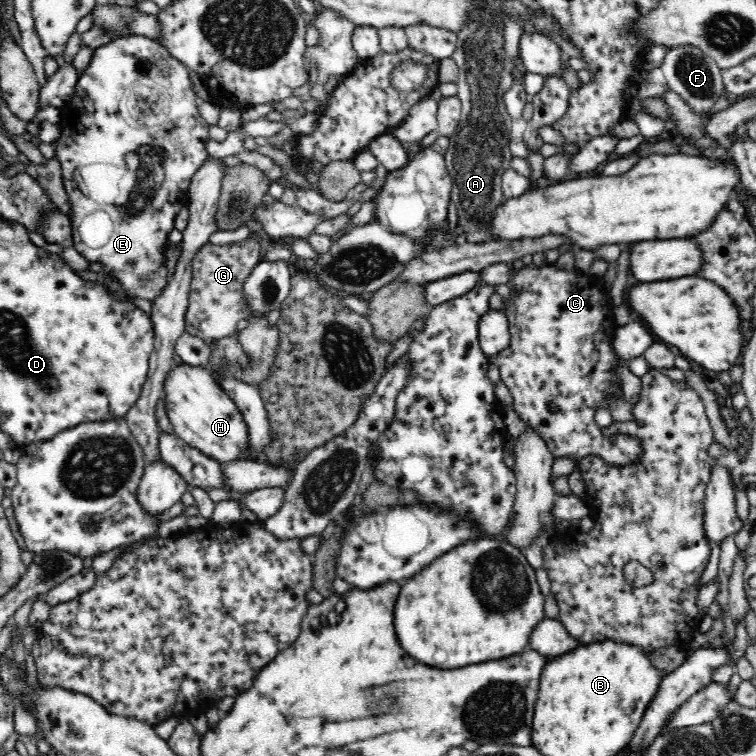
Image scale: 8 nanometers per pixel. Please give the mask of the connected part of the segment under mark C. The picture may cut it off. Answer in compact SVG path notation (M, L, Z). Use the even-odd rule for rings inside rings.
M527 262L525 265L512 274L512 290L510 306L504 304L502 310L505 311L510 323L510 344L503 350L498 352L495 356L495 364L498 367L501 380L509 388L509 392L513 398L513 409L518 413L518 417L524 422L524 425L533 428L547 444L547 447L552 451L554 458L560 458L563 456L572 457L574 461L574 467L577 469L577 464L580 459L588 456L602 457L605 462L610 463L616 467L623 467L630 463L637 463L639 458L642 457L643 450L640 444L639 438L634 436L628 436L627 434L615 434L614 436L604 436L601 433L601 427L594 420L596 416L596 409L602 406L608 407L608 402L612 400L612 396L618 396L620 394L620 373L618 373L618 364L621 360L614 347L612 347L612 340L618 327L616 320L614 319L614 313L612 313L612 305L610 304L610 290L611 287L607 286L601 280L594 278L592 274L584 274L579 272L577 268L569 272L568 270L561 270L560 267L556 267L554 264L547 263L541 267L538 267L532 262Z

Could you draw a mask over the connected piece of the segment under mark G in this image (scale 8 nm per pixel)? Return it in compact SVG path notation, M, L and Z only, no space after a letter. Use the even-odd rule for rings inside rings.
M252 236L224 245L209 242L202 245L192 258L193 278L185 314L185 331L212 346L206 368L214 376L218 372L229 374L257 389L270 376L280 346L278 326L270 327L266 313L256 315L244 303L243 287L252 269L261 261L259 250L260 243Z

